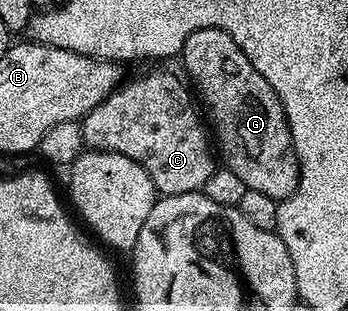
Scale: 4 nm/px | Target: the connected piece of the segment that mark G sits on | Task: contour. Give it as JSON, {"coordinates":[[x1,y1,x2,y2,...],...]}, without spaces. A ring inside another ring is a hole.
{"coordinates":[[217,26,210,28,198,28,188,34,186,44,178,55,179,61,184,61,183,73,192,77,191,85,196,85,195,93,200,93,199,101,204,101,203,109,206,111,207,121,212,121,211,129,214,131,214,142,218,147,219,157,224,157,223,165,230,171,236,173,246,184,248,190,262,192,265,196,277,200,283,200,291,196,298,188,300,179,300,165,296,159,296,149,290,136,288,121,284,119,284,109,270,84,250,64,246,52,234,44,234,40,226,32,222,32]]}

